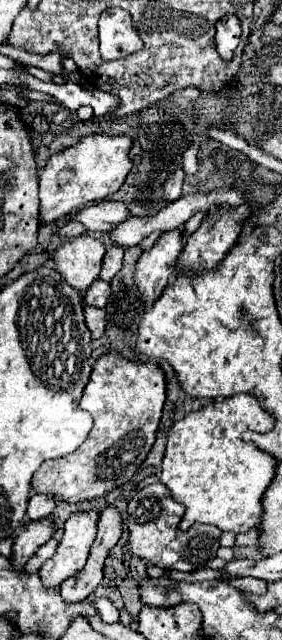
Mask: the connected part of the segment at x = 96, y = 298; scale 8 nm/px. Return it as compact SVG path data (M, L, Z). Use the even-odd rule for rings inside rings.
M94 280L94 284L88 288L88 292L86 292L86 296L84 296L84 300L86 300L86 304L90 304L90 306L98 306L98 308L106 308L106 304L108 304L108 298L110 298L110 284L104 280Z

